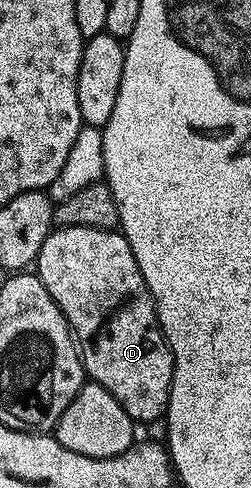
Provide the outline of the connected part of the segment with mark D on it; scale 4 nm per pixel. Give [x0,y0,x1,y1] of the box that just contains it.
[34,227,172,425]

